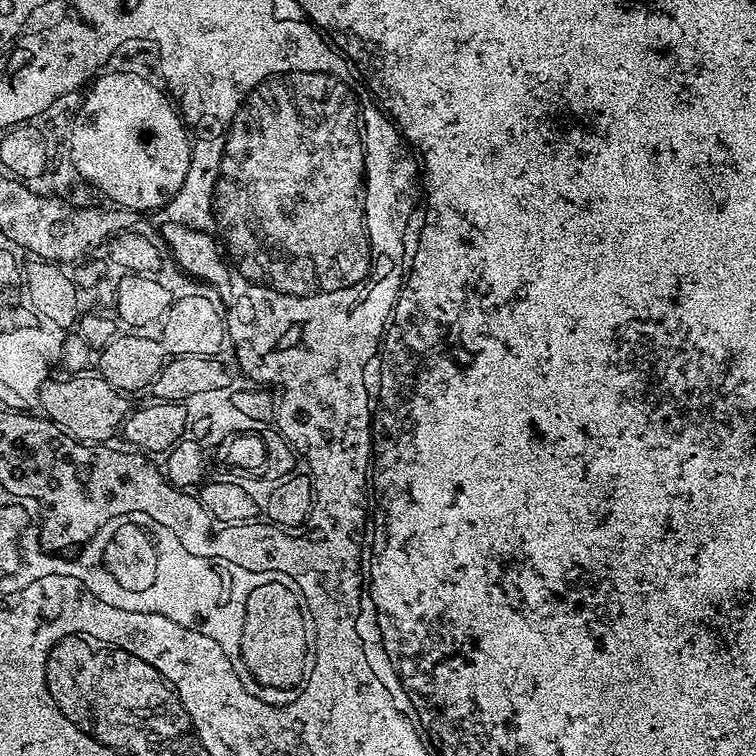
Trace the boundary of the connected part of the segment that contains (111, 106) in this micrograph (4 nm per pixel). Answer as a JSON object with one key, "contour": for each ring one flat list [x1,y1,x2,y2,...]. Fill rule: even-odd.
{"contour":[[108,76,108,80,100,80,96,92,88,96,89,103,84,104,84,112,80,112,80,120,76,120,76,132,72,132,72,156,80,172,88,176,88,180,96,180,108,196,116,196,120,204,132,204,132,208,153,208,168,200,168,196,177,196,186,182,186,174,190,170,192,151,190,144,184,144,184,132,180,132,180,124,176,124,176,116,164,104,163,98,155,90,146,90,138,95,137,85,132,84,132,76],[116,92,124,92,116,100]]}

